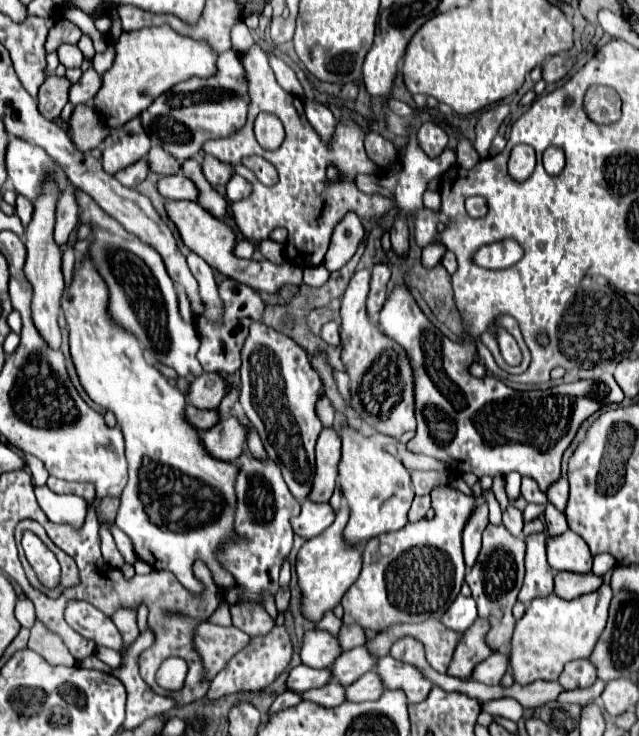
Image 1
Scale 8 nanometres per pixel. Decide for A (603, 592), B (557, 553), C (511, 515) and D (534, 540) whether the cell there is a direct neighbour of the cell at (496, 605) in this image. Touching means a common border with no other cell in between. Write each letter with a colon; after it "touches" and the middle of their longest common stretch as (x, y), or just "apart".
A: touches (512, 634)
B: apart
C: touches (511, 533)
D: touches (524, 568)

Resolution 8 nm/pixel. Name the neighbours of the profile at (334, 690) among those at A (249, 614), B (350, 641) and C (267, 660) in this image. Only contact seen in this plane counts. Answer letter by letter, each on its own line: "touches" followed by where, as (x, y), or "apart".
A: apart
B: apart
C: apart

